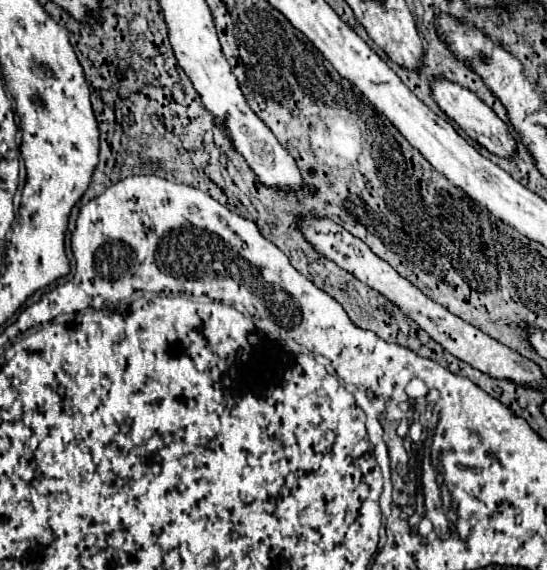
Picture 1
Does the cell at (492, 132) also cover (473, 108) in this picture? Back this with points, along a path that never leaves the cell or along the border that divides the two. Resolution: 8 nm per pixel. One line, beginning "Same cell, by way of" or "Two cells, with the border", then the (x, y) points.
Same cell, by way of (494, 127)

